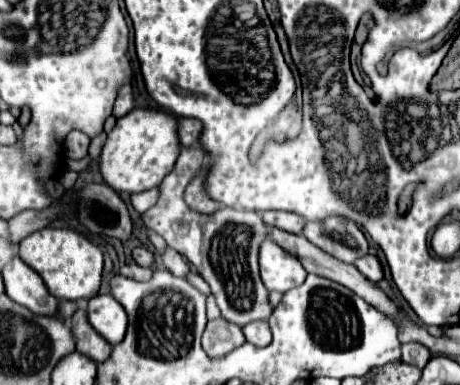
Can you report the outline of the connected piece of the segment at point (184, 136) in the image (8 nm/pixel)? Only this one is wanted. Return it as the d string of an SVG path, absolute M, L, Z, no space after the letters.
M179 119L179 139L183 147L191 147L199 143L203 131L203 123L197 119Z

